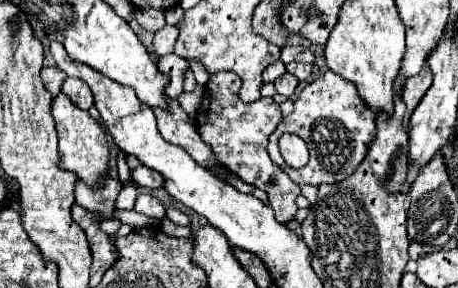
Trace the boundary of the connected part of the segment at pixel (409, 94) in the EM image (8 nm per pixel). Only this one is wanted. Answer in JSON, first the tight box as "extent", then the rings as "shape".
{"extent":[402,65,432,125],"shape":[[[424,65],[422,71],[414,77],[408,77],[402,85],[402,99],[406,103],[406,113],[404,113],[404,125],[408,125],[408,119],[412,115],[412,111],[416,109],[416,105],[420,103],[420,99],[424,97],[424,93],[428,91],[428,87],[432,85],[432,73],[430,67]]]}

